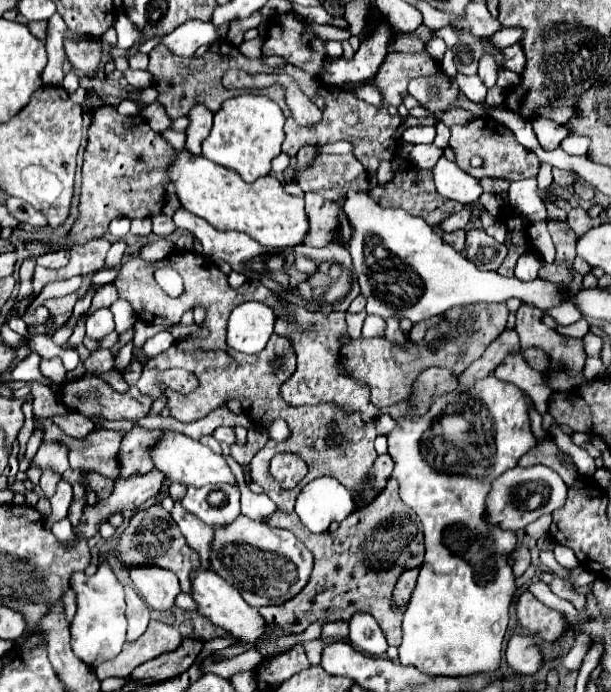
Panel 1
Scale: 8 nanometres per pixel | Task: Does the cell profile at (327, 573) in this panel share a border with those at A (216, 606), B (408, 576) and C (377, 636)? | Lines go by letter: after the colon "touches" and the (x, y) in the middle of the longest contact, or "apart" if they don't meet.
A: touches (262, 616)
B: touches (398, 579)
C: touches (376, 622)

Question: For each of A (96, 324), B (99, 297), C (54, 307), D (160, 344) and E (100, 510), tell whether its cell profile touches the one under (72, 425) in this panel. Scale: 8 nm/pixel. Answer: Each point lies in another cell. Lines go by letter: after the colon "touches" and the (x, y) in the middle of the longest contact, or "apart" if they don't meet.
A: apart
B: apart
C: apart
D: apart
E: apart

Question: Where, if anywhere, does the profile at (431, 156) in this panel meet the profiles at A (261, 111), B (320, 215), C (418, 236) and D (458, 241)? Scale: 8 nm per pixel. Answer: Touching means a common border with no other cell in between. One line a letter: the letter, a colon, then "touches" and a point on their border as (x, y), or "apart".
A: apart
B: apart
C: apart
D: apart

